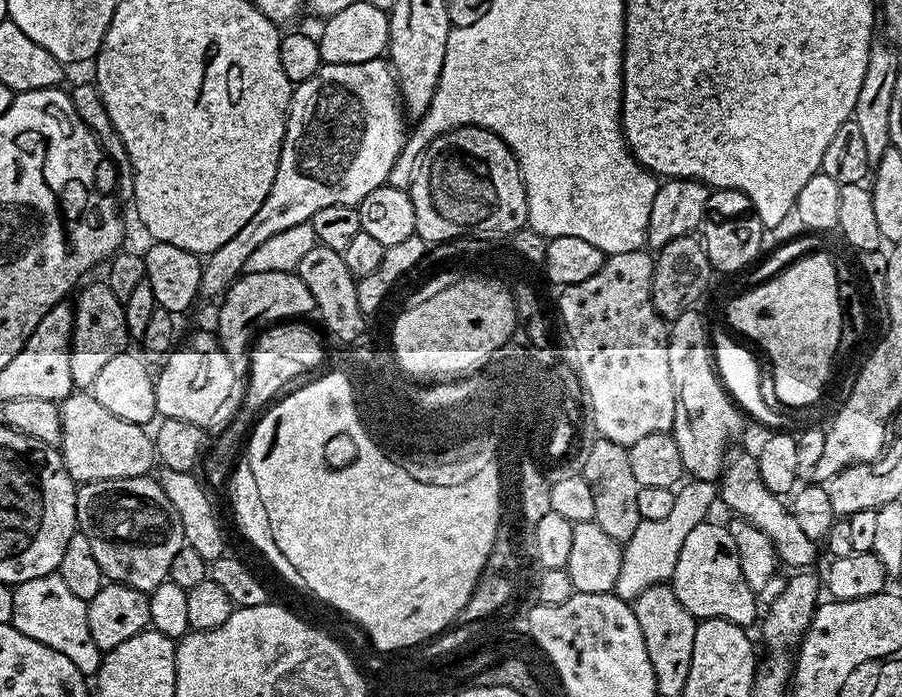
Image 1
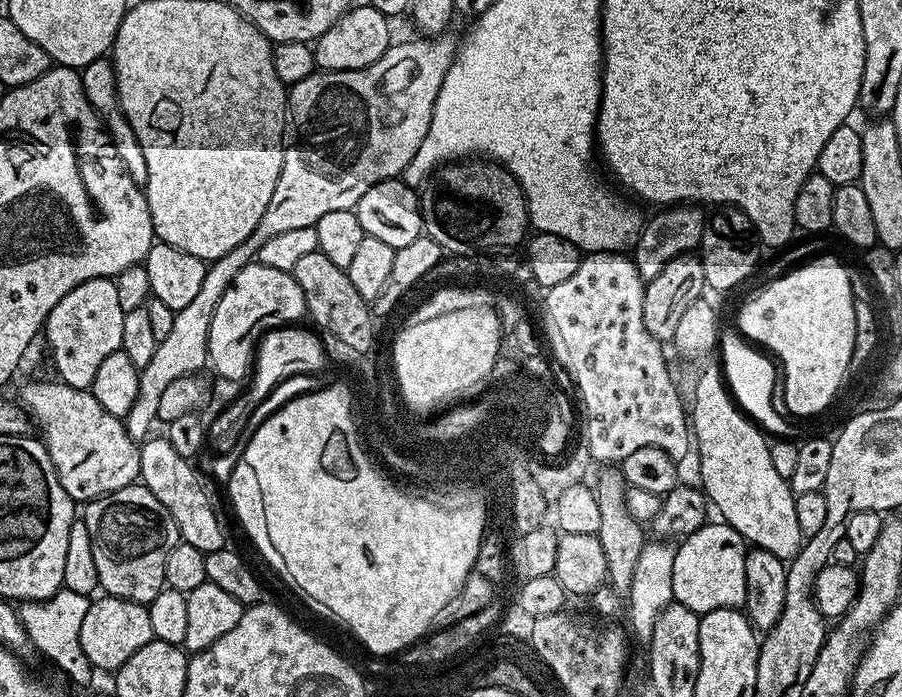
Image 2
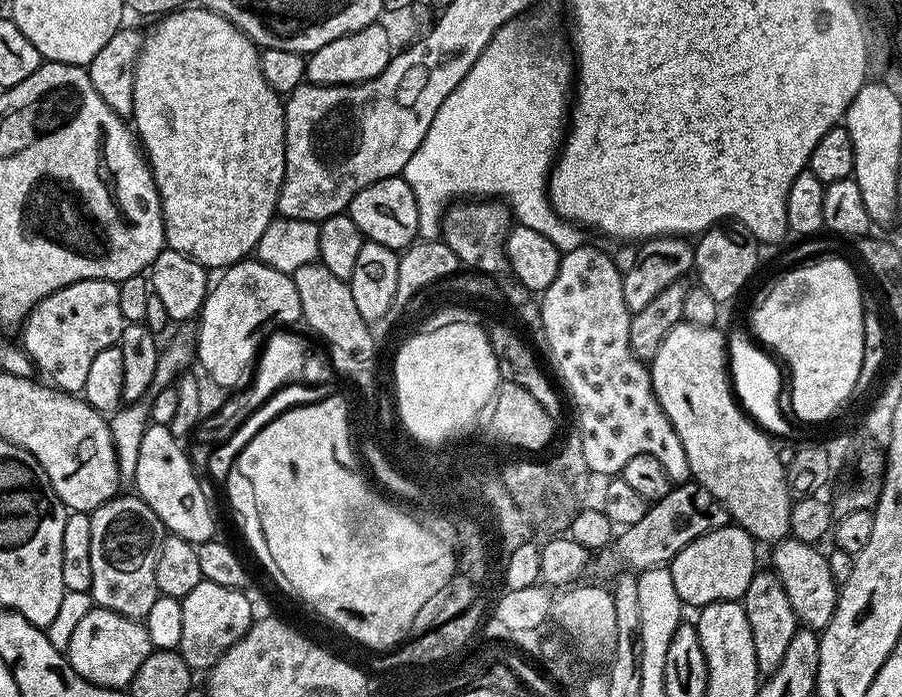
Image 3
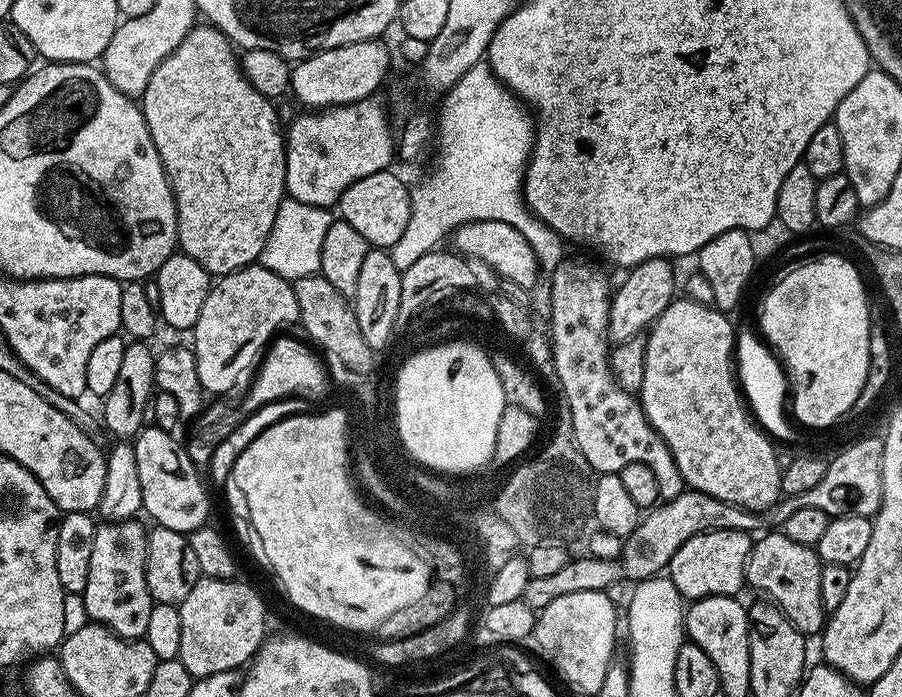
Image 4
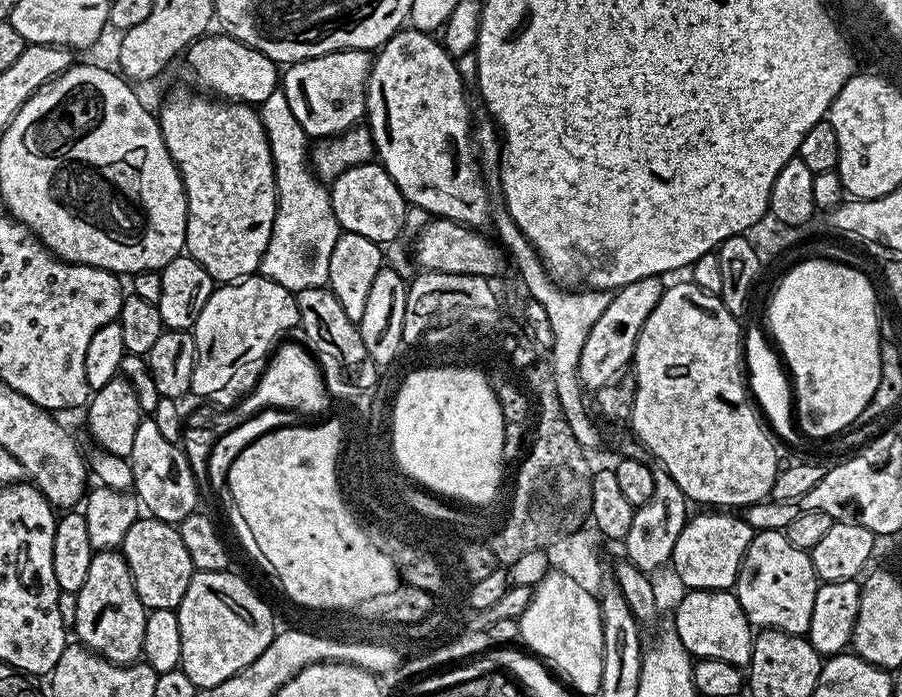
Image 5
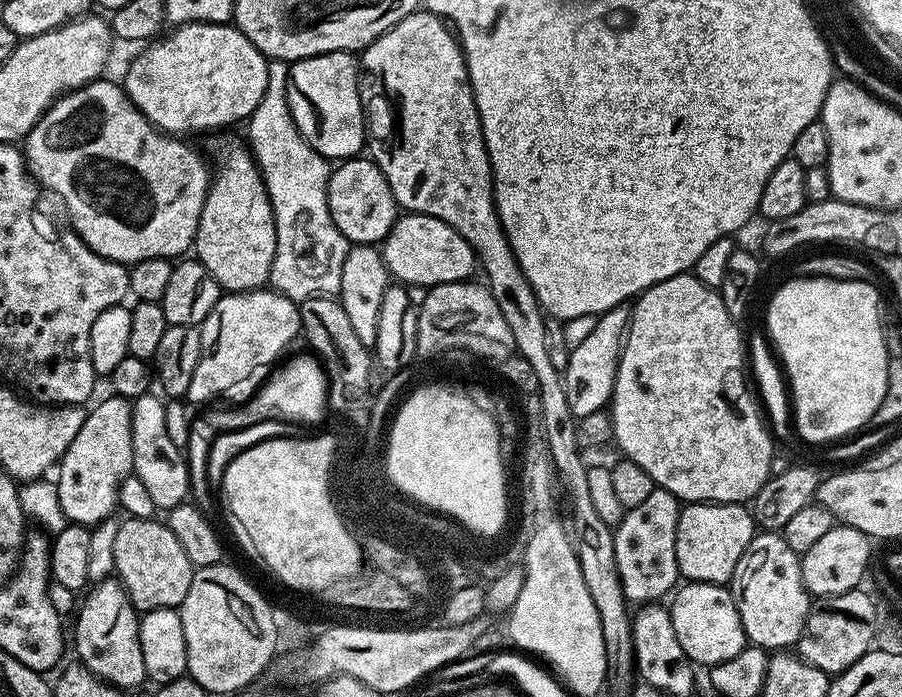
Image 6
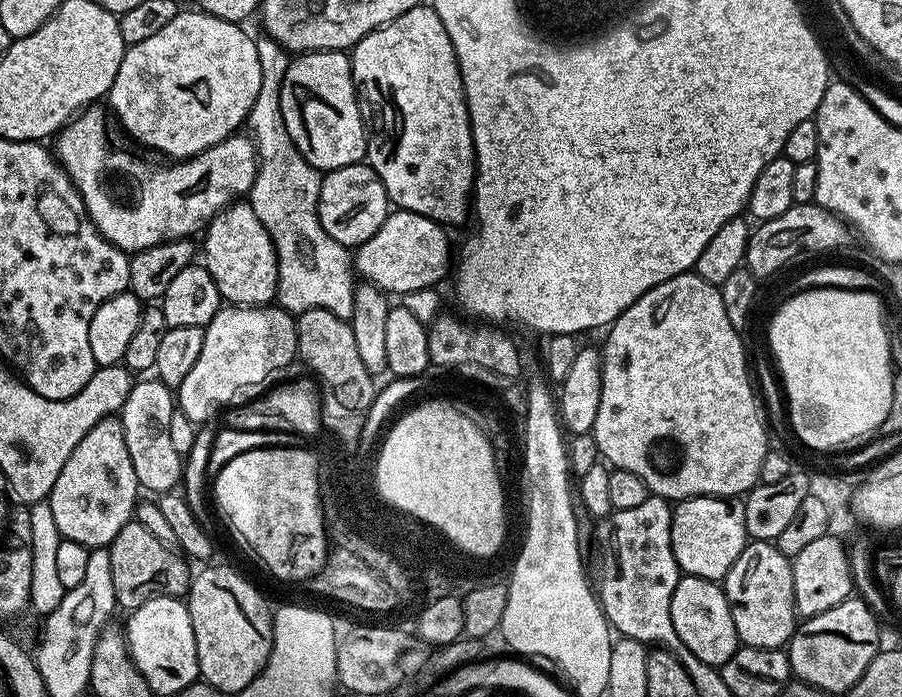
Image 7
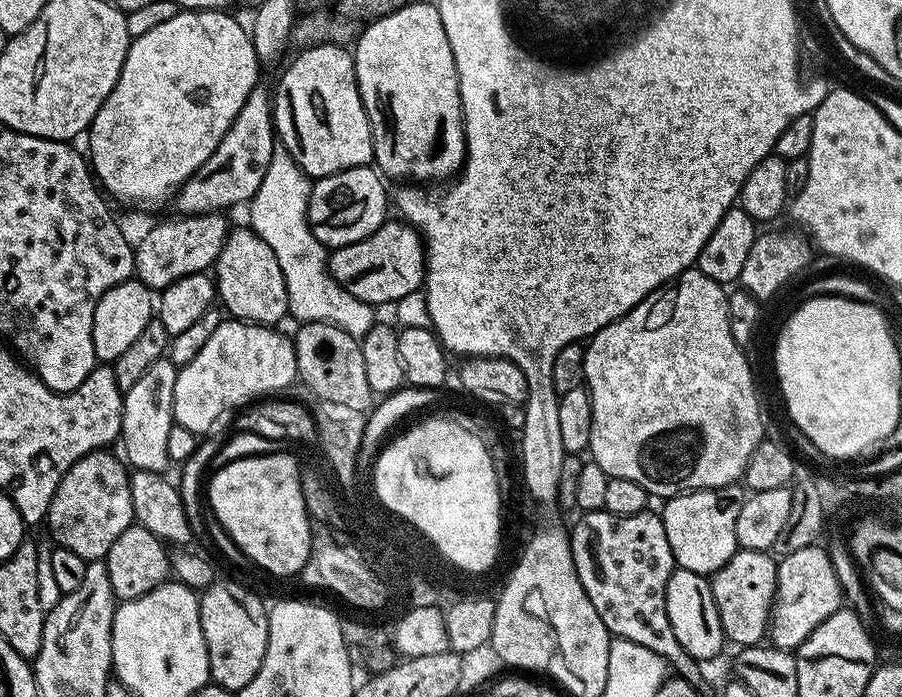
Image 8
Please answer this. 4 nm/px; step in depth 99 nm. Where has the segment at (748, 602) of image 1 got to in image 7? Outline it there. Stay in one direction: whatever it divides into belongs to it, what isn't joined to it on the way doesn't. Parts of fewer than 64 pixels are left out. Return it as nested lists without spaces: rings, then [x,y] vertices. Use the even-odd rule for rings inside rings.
[[[692,496],[679,501],[672,509],[670,542],[681,573],[703,580],[723,581],[749,540],[743,499]]]

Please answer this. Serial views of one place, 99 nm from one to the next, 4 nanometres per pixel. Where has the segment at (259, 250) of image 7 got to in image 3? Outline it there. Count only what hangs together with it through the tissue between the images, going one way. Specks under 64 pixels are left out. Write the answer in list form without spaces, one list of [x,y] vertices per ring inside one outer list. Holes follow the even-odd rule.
[[[185,6],[178,12],[169,12],[167,16],[155,21],[156,29],[152,33],[144,36],[144,44],[140,48],[140,57],[136,63],[136,73],[134,74],[134,110],[132,111],[130,120],[134,125],[135,135],[138,137],[139,143],[142,145],[143,151],[148,158],[148,164],[152,167],[152,177],[156,183],[156,189],[160,195],[160,205],[162,206],[162,214],[164,215],[164,242],[171,251],[181,252],[191,258],[197,260],[204,265],[205,269],[223,270],[229,268],[232,264],[237,264],[240,260],[251,257],[256,250],[256,243],[262,238],[262,234],[266,234],[266,226],[270,226],[270,222],[277,215],[276,203],[280,197],[280,187],[284,181],[284,163],[286,162],[286,154],[284,153],[284,105],[282,103],[281,93],[275,92],[270,86],[270,82],[266,82],[266,74],[262,74],[262,62],[260,61],[261,49],[256,43],[249,38],[242,30],[238,30],[238,26],[231,24],[225,16],[219,16],[218,13],[212,12],[210,9],[197,6]]]

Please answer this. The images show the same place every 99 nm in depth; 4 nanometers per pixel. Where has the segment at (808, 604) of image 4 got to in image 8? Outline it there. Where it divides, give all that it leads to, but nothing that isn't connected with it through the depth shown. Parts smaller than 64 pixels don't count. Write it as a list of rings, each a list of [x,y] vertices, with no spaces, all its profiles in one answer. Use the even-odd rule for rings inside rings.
[[[749,548],[738,550],[711,577],[714,602],[718,606],[718,618],[722,622],[722,630],[729,641],[736,646],[756,646],[765,639],[770,628],[772,606],[776,599],[776,566],[777,561],[768,552],[755,552]]]

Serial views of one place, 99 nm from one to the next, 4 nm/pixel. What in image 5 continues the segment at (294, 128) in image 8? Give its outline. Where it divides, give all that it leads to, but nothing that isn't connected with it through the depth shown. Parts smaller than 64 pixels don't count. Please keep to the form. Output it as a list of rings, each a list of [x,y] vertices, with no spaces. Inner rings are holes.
[[[363,48],[322,54],[318,58],[287,65],[282,72],[282,87],[290,111],[310,138],[339,136],[365,119],[368,102],[368,75],[373,57]]]

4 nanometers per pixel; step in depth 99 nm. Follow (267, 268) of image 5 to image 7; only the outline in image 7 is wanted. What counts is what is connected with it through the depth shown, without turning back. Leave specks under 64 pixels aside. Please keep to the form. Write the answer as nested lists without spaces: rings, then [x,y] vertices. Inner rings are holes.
[[[256,40],[258,62],[262,66],[262,86],[258,86],[258,98],[246,121],[247,131],[256,144],[256,181],[250,193],[250,203],[254,214],[262,218],[262,226],[276,247],[278,262],[278,286],[276,300],[285,312],[299,314],[306,310],[321,308],[330,314],[344,316],[346,312],[346,292],[344,296],[344,255],[343,244],[334,242],[326,230],[322,230],[318,218],[318,194],[321,173],[294,146],[290,130],[282,118],[282,82],[290,53],[273,40]]]

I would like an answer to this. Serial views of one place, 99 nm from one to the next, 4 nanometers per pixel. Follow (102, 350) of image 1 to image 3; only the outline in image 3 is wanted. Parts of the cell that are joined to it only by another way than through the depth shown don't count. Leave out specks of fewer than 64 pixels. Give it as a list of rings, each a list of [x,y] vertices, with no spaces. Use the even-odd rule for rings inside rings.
[[[83,280],[74,282],[46,298],[42,298],[22,325],[24,331],[24,342],[22,348],[32,360],[35,367],[45,372],[47,379],[61,392],[73,394],[83,393],[86,386],[86,377],[90,371],[90,365],[94,358],[102,350],[115,348],[119,345],[120,335],[126,321],[122,318],[122,309],[118,306],[119,283],[114,280]]]

